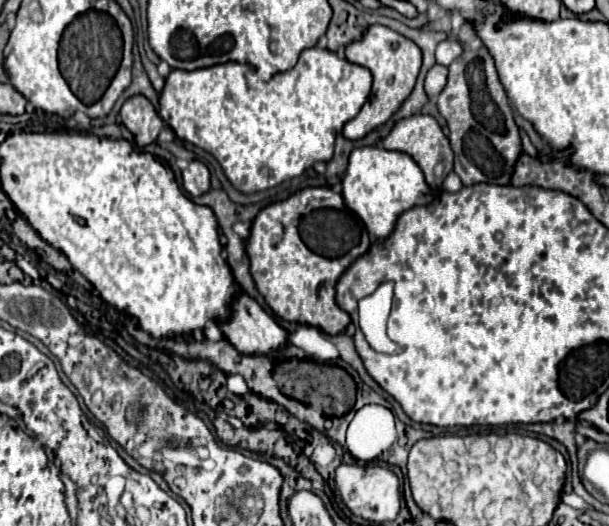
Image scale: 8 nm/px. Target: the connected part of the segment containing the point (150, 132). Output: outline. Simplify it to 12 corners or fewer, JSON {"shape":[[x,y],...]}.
{"shape":[[130,97],[120,121],[138,147],[154,143],[162,119],[144,97]]}

